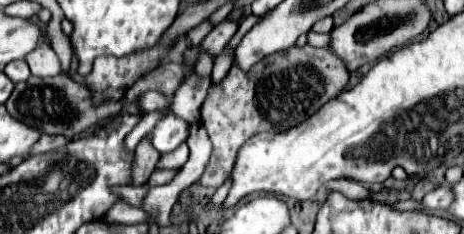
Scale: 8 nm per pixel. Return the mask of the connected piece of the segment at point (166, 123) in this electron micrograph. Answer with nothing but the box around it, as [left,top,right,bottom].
[153,113,187,153]

